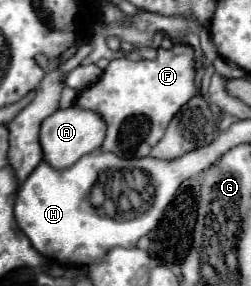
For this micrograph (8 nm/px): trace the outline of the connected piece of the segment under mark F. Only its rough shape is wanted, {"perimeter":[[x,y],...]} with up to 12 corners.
{"perimeter":[[193,47],[113,59],[77,105],[101,151],[149,155],[197,95]]}

